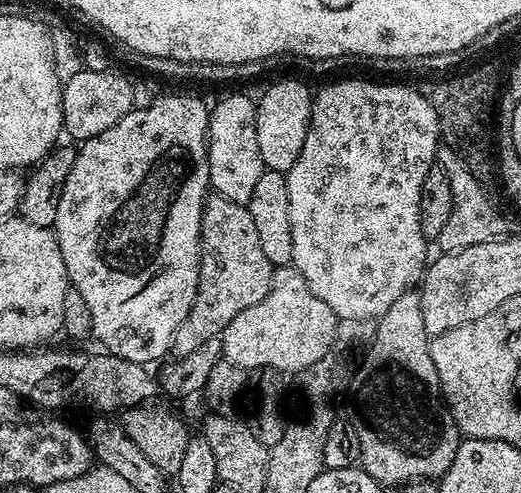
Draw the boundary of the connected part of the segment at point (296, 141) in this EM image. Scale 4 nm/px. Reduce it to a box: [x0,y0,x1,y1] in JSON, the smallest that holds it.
[256,78,314,171]

